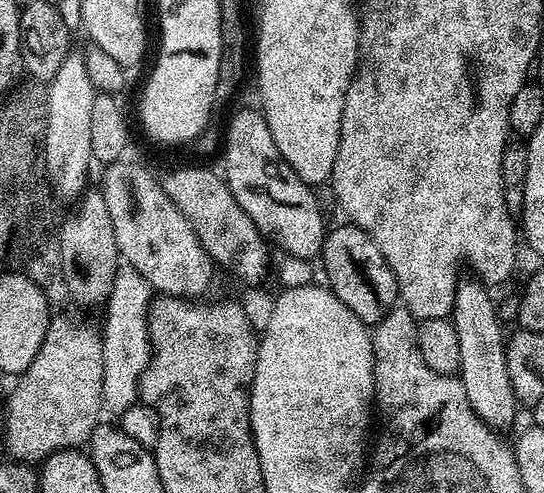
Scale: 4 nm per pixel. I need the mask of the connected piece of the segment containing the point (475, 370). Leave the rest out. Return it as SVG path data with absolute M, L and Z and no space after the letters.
M477 279L459 280L454 287L454 311L452 320L456 327L456 336L460 338L460 367L457 376L464 387L464 395L468 399L468 403L472 407L472 411L476 411L476 415L485 425L495 431L503 431L514 421L514 416L520 410L520 402L518 396L514 394L512 387L512 379L508 375L508 363L506 362L506 343L507 338L502 337L502 325L498 322L498 313L496 310L496 302L490 297L491 290L483 285Z

